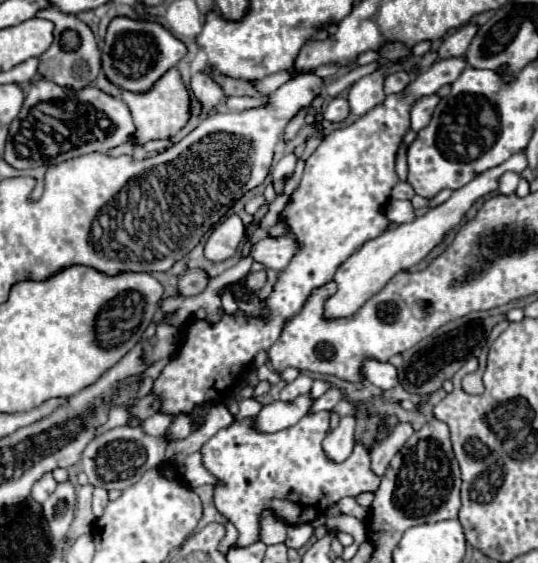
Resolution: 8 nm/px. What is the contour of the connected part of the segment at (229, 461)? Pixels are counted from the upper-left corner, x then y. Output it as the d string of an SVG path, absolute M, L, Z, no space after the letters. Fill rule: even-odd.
M328 411L306 415L294 427L288 427L270 435L254 433L254 429L250 429L250 419L242 419L242 421L232 423L230 427L220 429L200 449L202 465L212 475L216 475L220 483L224 483L224 485L216 485L214 501L216 501L218 511L236 525L240 533L236 541L238 547L248 547L260 539L260 513L264 509L274 511L278 517L282 517L290 525L308 523L318 513L324 513L328 505L340 501L342 497L356 497L362 491L378 489L380 477L374 477L374 473L370 473L370 451L366 451L362 443L354 447L352 455L342 465L334 465L332 461L326 461L326 455L322 453L322 439L326 437L326 431L328 431L328 415L330 415Z

